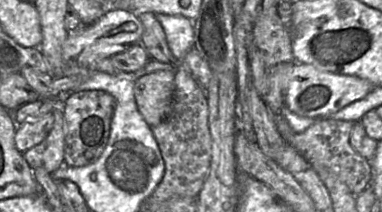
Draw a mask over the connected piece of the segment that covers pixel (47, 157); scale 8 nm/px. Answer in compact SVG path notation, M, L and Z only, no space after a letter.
M60 107L53 110L54 123L47 137L31 149L23 152L23 157L29 166L35 170L44 168L49 173L60 168L64 163L64 146L66 124Z

